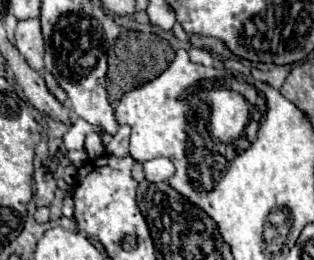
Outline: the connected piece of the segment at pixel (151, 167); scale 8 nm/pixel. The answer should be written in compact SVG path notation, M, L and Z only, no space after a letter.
M154 158L150 162L144 162L144 178L148 182L164 182L168 176L172 176L174 166L168 158Z

